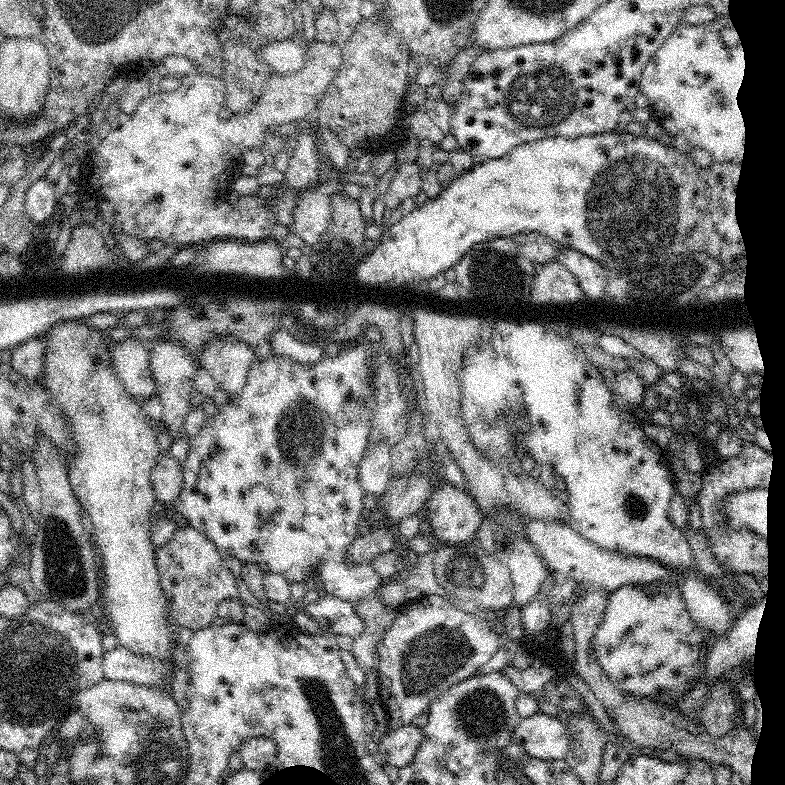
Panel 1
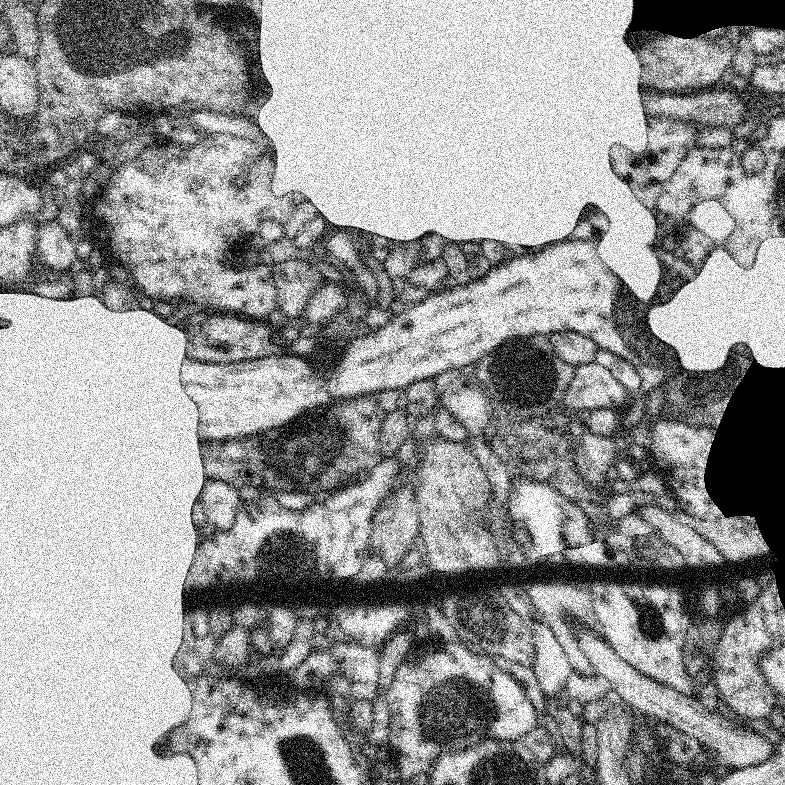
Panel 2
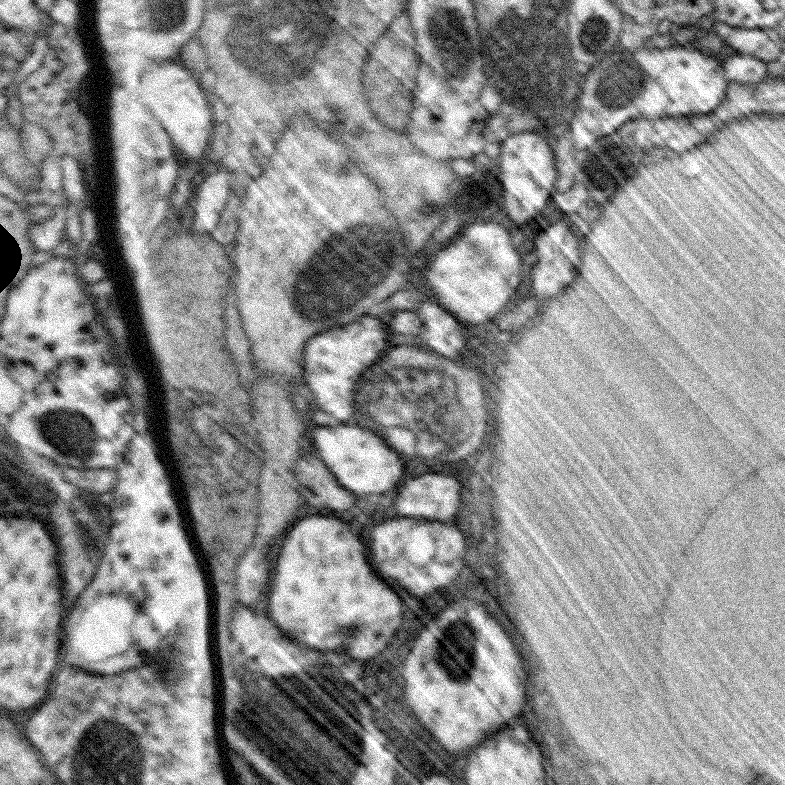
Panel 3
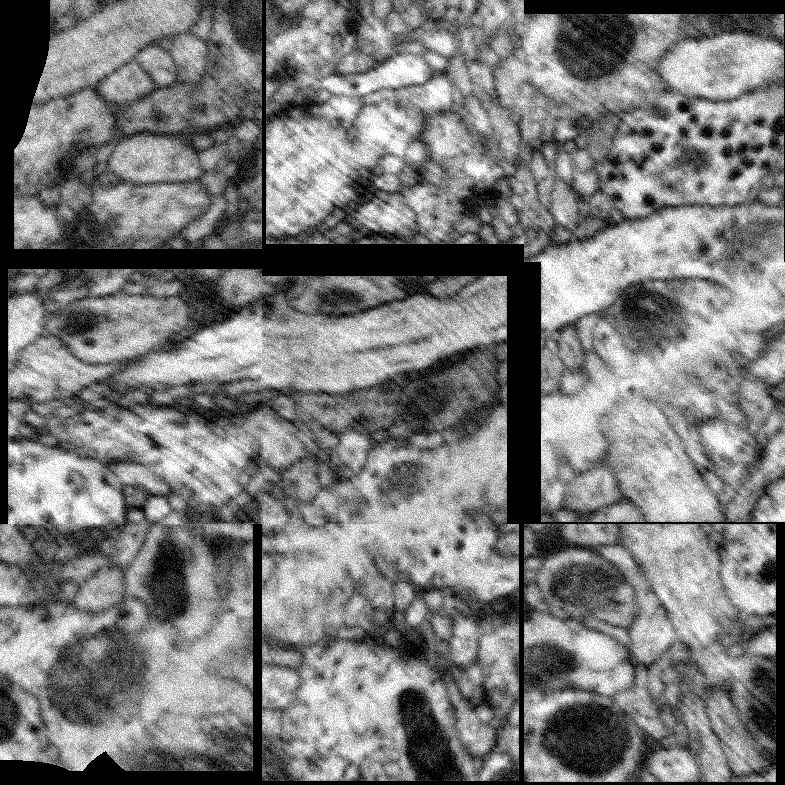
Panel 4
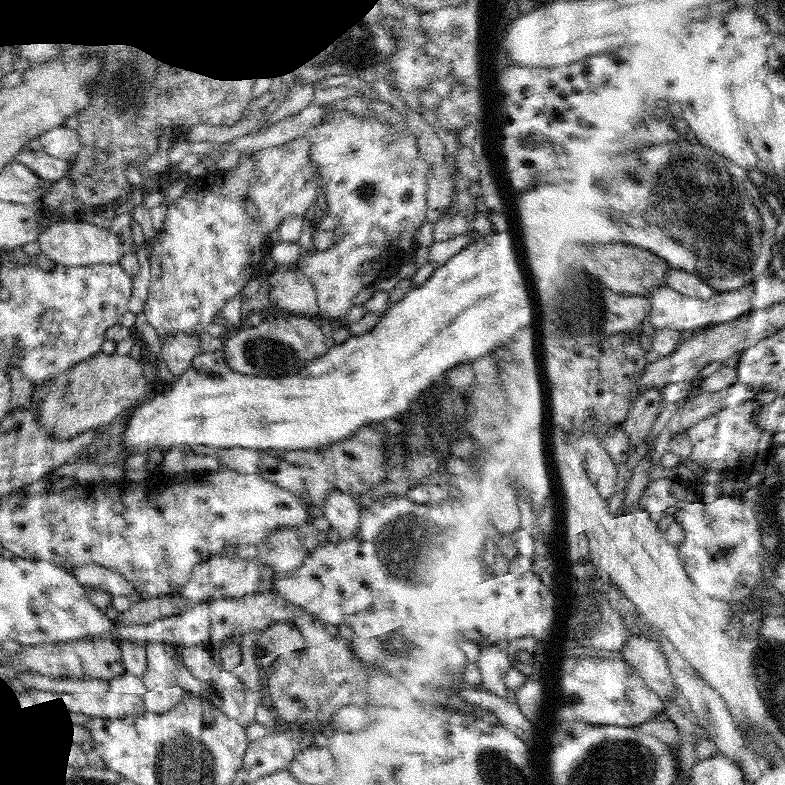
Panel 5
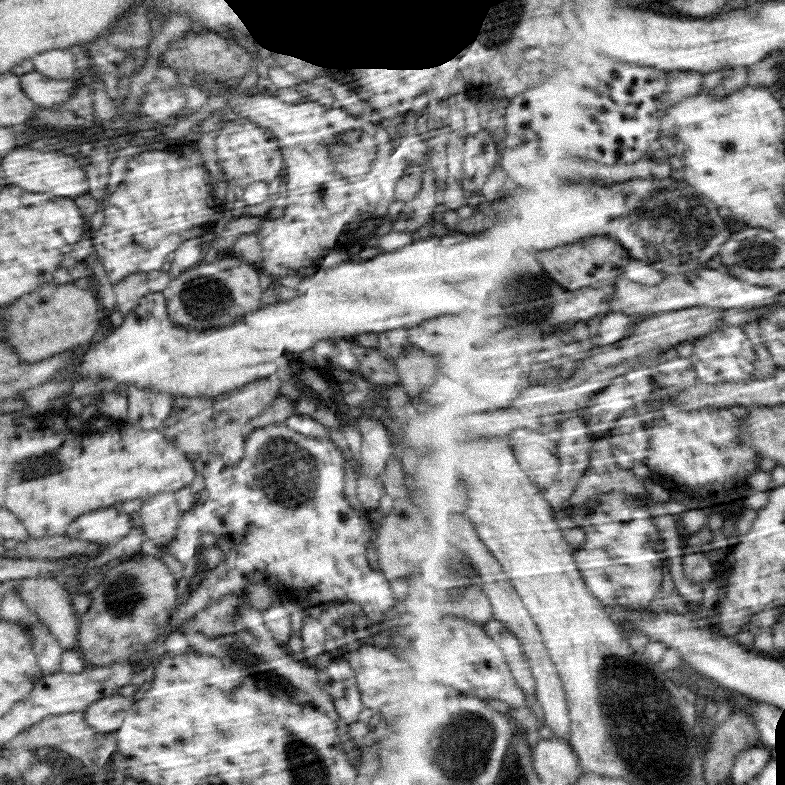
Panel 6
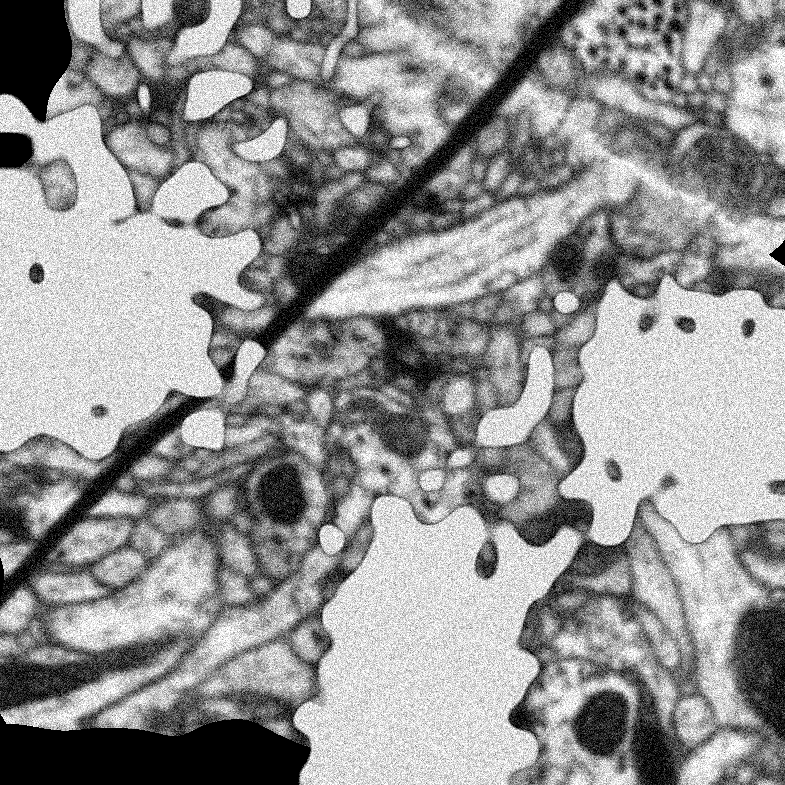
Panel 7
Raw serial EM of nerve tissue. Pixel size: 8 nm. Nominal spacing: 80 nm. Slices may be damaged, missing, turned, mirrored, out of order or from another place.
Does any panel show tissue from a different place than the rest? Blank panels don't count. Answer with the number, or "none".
3

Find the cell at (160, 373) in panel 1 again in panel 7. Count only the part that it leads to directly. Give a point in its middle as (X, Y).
(301, 432)

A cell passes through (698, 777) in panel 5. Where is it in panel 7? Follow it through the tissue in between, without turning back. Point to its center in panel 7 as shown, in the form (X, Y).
(694, 722)

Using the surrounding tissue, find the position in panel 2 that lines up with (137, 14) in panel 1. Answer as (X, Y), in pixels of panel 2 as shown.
(147, 57)

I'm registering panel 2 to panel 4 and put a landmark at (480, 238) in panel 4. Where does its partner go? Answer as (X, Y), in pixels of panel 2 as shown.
(346, 319)

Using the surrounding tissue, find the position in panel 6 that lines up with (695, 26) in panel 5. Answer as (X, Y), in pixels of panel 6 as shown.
(718, 87)

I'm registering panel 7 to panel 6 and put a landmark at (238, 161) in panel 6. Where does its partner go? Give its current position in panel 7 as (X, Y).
(312, 125)

